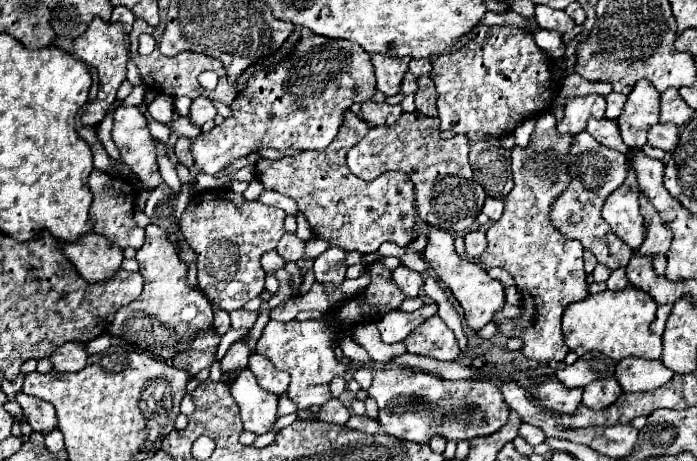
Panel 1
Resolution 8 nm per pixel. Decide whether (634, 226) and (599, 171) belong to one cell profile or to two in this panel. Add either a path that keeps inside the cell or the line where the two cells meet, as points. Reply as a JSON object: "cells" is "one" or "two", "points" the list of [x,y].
{"cells":"two","points":[[626,176],[622,186],[615,192],[612,192],[611,196],[608,196],[601,211]]}

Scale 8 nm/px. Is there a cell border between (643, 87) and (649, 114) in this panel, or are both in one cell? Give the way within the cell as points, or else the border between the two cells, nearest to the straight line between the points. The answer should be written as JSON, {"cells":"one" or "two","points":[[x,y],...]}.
{"cells":"one","points":[[645,104]]}

